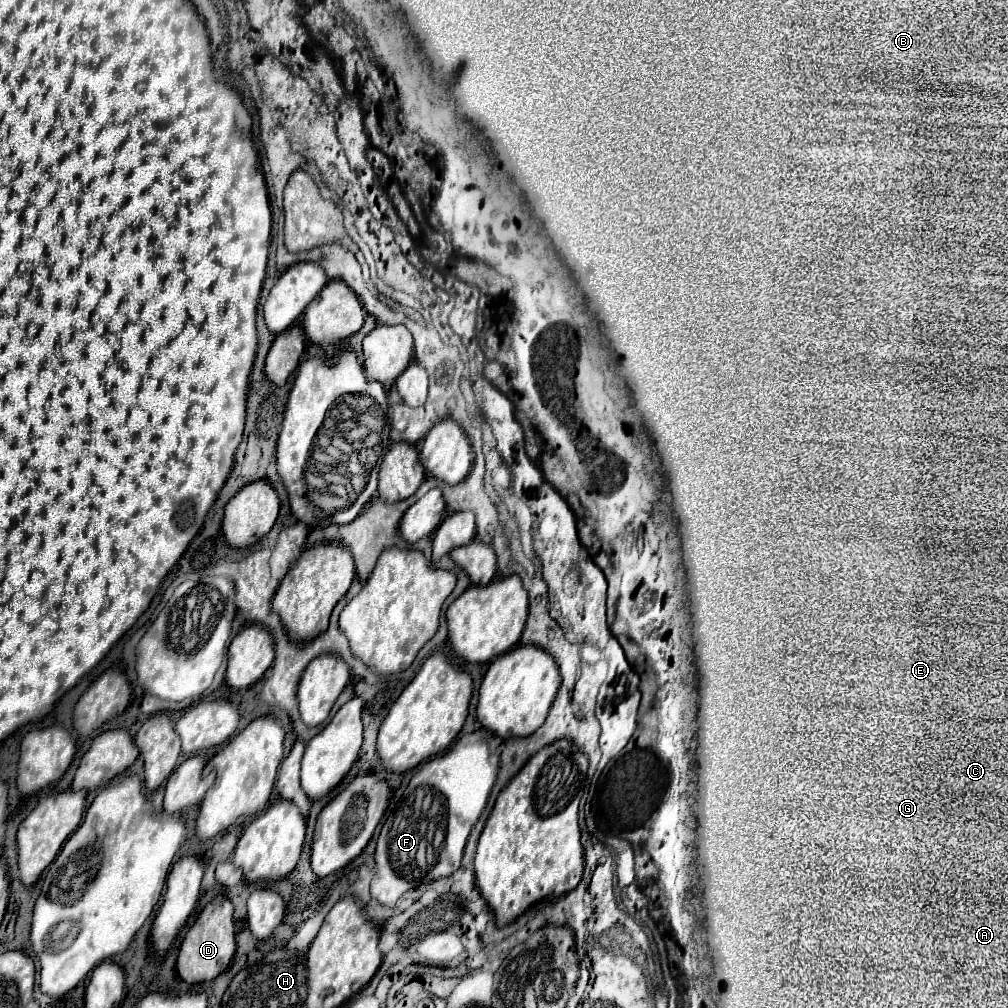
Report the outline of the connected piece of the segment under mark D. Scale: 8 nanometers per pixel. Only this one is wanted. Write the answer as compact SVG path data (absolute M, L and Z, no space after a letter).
M218 894L202 908L196 922L190 926L190 930L186 932L180 944L178 958L176 958L178 976L190 984L216 978L222 970L228 968L234 956L234 950L236 950L234 936L236 936L236 928L234 928L234 918L232 918L232 902L224 894Z

